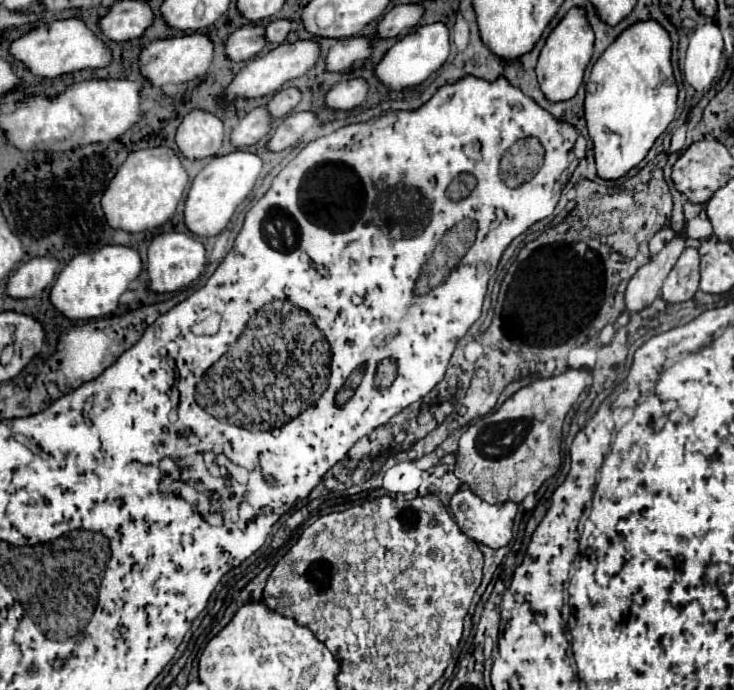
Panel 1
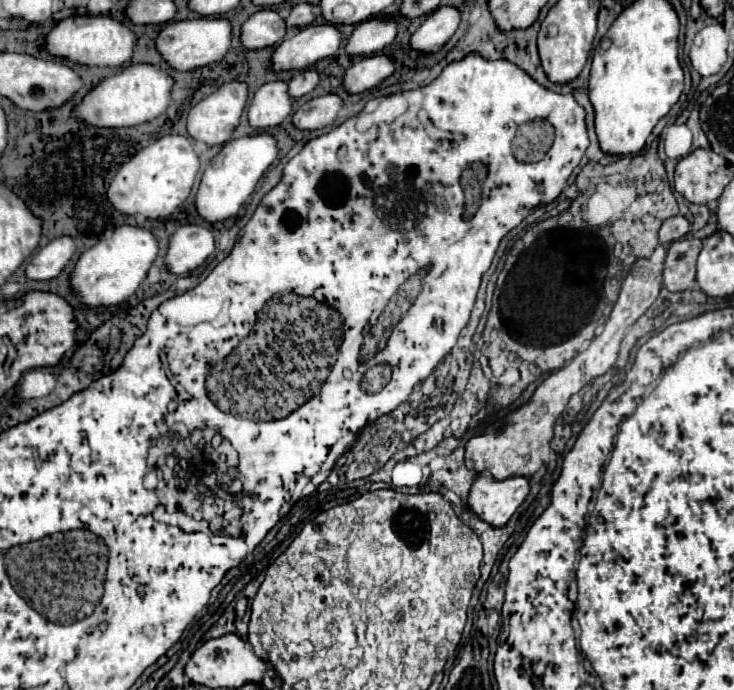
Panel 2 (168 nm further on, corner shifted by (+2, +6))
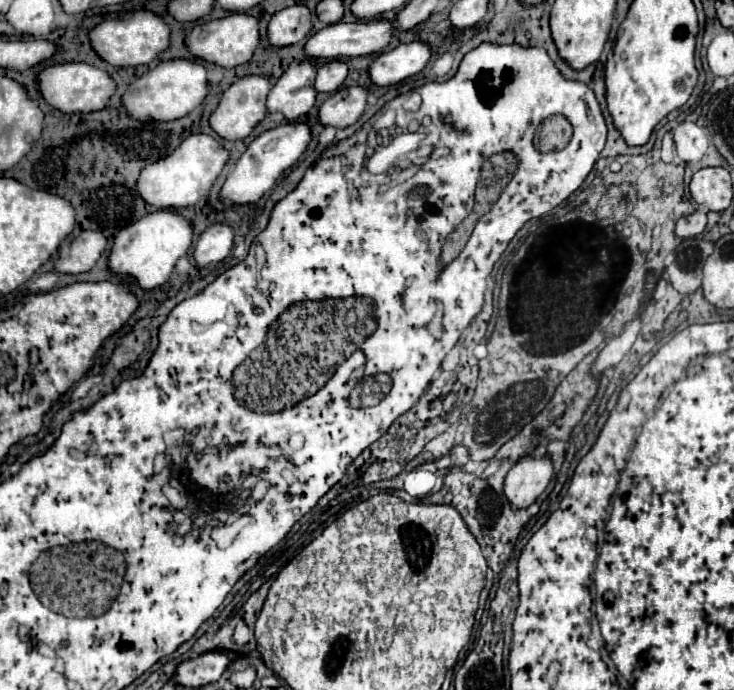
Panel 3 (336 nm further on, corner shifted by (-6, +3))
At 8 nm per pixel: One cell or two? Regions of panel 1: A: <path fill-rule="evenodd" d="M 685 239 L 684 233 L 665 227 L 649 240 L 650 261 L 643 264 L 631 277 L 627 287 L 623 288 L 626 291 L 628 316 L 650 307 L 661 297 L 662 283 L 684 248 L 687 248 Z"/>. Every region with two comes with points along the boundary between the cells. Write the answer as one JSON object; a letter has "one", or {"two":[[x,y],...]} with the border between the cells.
{"A":{"two":[[676,232],[664,245],[651,256]]}}

